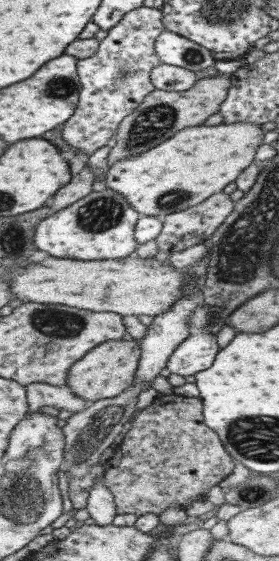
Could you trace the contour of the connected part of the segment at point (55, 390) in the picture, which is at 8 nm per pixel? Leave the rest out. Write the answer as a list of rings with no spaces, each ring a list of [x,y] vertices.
[[[42,382],[26,384],[25,398],[28,404],[27,414],[34,414],[42,406],[53,406],[60,410],[72,413],[81,411],[86,401],[72,393],[66,384],[61,387]]]

